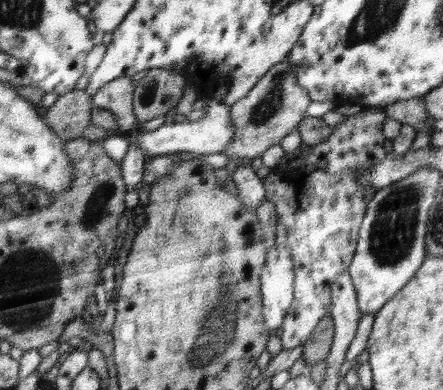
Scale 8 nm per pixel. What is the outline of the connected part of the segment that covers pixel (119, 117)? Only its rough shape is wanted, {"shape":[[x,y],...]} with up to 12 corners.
{"shape":[[134,79],[108,81],[92,97],[94,106],[116,117],[116,134],[137,129]]}

